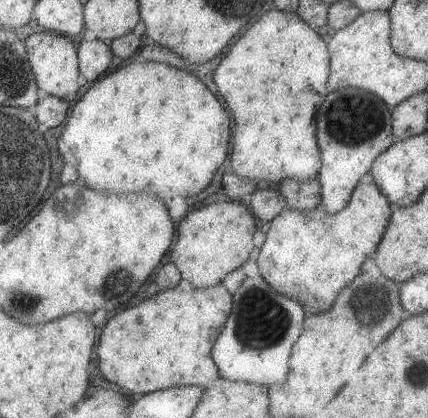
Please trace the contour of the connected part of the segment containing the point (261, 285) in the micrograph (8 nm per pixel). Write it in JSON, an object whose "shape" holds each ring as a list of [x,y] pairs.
{"shape":[[[262,275],[247,278],[234,293],[234,306],[212,355],[225,380],[271,387],[284,384],[291,367],[291,351],[306,325],[302,303],[279,293]]]}

